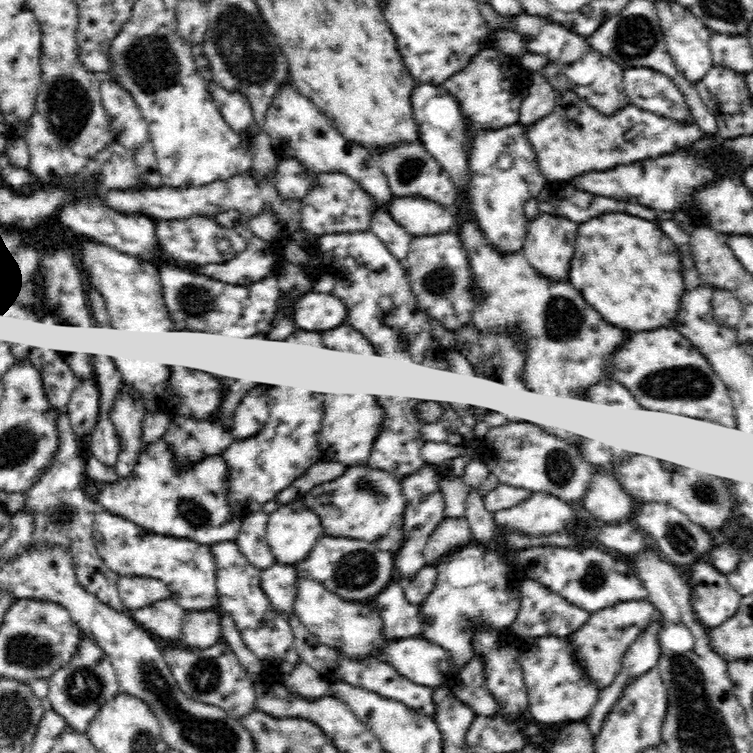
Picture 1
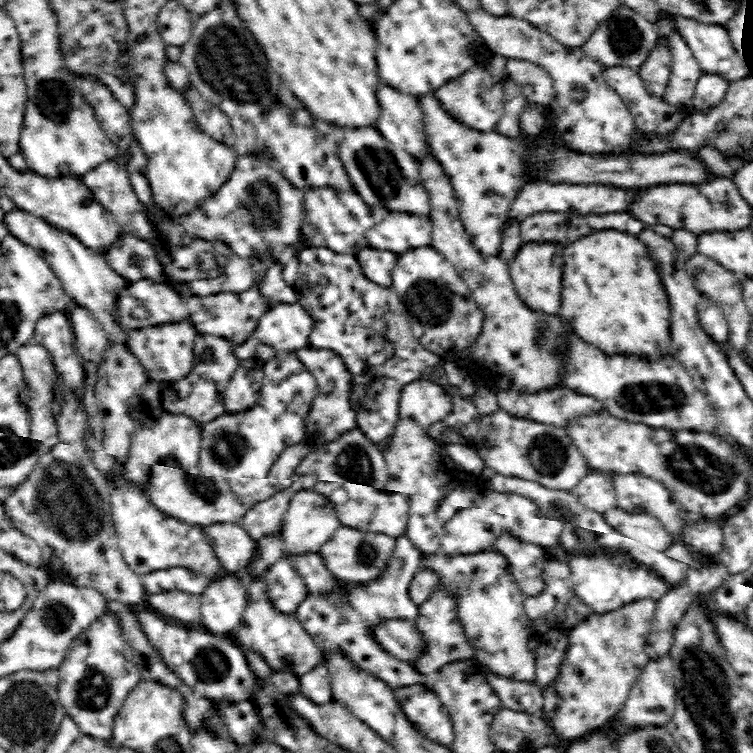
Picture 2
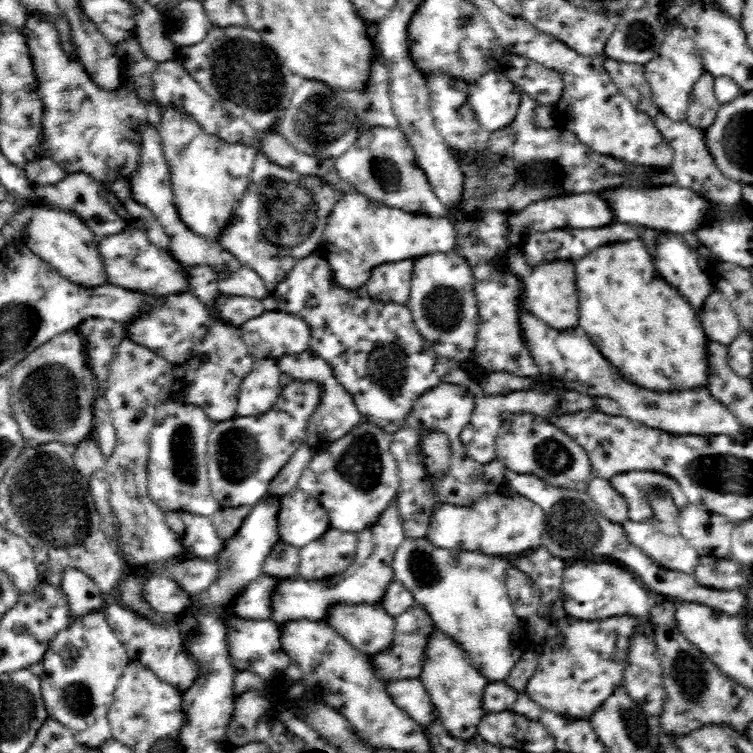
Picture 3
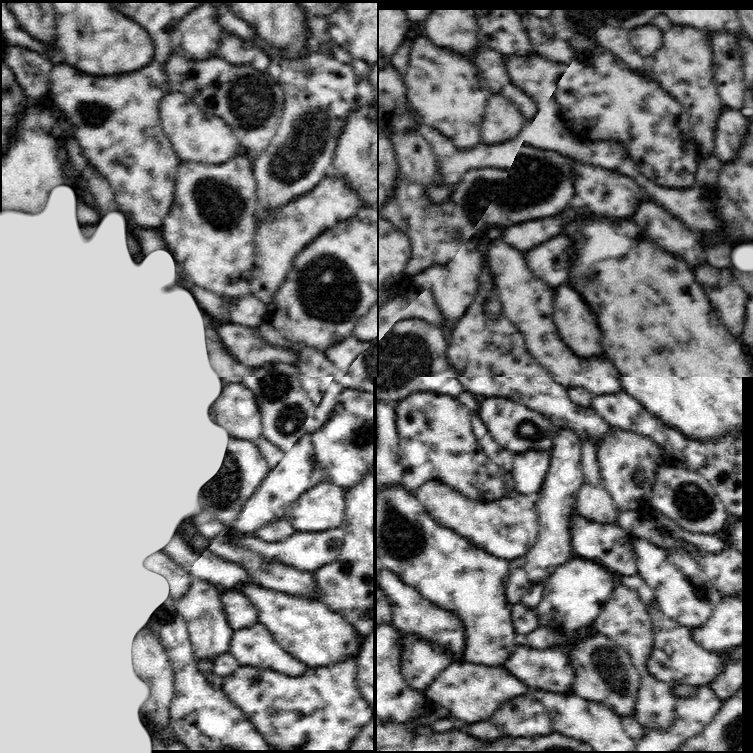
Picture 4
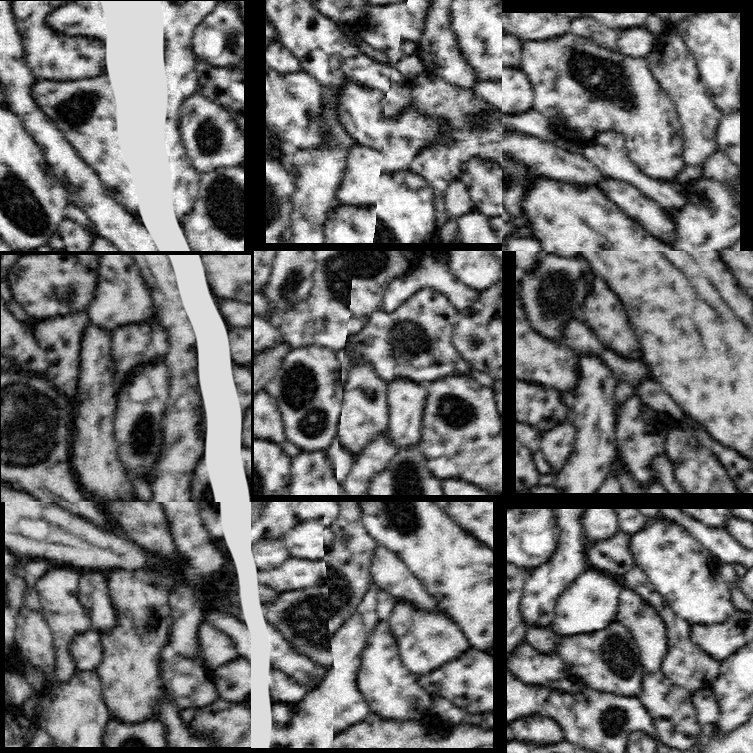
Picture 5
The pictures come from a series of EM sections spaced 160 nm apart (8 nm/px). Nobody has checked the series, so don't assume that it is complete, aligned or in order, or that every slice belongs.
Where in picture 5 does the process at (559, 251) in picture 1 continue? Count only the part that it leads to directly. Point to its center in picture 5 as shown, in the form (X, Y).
(602, 313)

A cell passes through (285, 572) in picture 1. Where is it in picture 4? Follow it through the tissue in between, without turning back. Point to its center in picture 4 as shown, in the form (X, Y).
(241, 613)

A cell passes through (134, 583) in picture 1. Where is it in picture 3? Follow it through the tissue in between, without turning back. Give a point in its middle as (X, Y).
(196, 576)

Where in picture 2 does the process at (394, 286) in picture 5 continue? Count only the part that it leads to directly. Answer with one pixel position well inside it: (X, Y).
(376, 265)

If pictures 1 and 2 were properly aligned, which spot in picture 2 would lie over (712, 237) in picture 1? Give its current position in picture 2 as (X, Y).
(698, 242)

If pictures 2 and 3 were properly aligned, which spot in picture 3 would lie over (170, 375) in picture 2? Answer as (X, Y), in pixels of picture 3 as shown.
(183, 378)

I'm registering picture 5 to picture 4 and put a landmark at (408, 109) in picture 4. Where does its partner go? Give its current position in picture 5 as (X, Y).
(439, 61)

